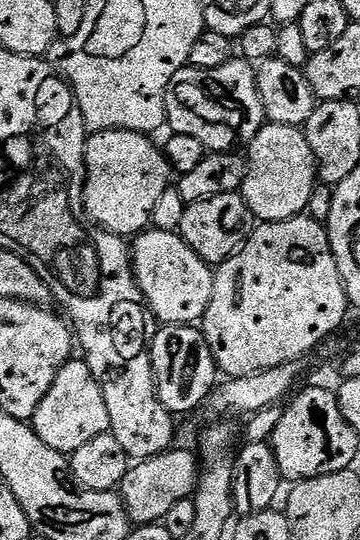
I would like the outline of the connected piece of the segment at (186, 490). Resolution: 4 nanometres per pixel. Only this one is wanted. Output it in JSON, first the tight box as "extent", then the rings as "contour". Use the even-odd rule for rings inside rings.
{"extent":[119,448,199,524],"contour":[[[170,448],[162,454],[150,458],[134,461],[130,465],[127,476],[121,481],[119,493],[125,502],[129,513],[130,523],[148,524],[161,522],[171,512],[175,504],[184,498],[192,498],[197,489],[197,475],[199,473],[199,458],[189,450]]]}

